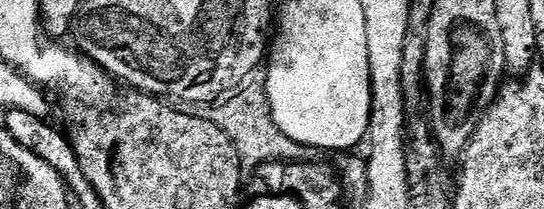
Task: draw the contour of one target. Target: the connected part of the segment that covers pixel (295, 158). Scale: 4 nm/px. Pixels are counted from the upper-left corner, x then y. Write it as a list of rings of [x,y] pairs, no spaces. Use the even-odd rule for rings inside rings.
[[[250,77],[240,89],[230,93],[224,100],[210,105],[208,110],[209,121],[223,128],[223,132],[227,132],[227,136],[235,144],[235,152],[239,152],[239,160],[246,171],[253,170],[264,162],[300,164],[314,157],[313,147],[301,146],[295,140],[291,140],[291,136],[284,134],[279,124],[275,124],[275,116],[271,112],[271,104],[265,91],[265,83],[260,77]]]

